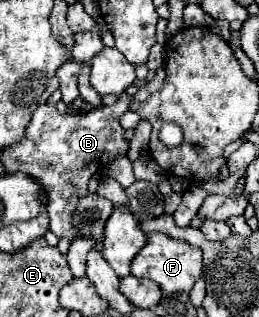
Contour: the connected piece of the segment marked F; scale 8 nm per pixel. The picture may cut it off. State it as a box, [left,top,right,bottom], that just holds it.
[132,232,202,296]

